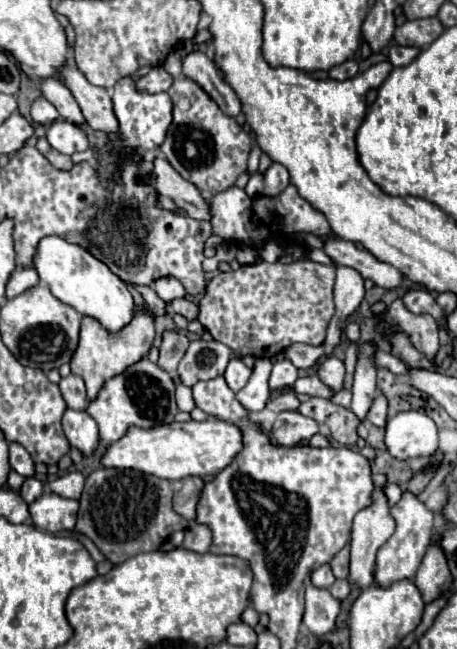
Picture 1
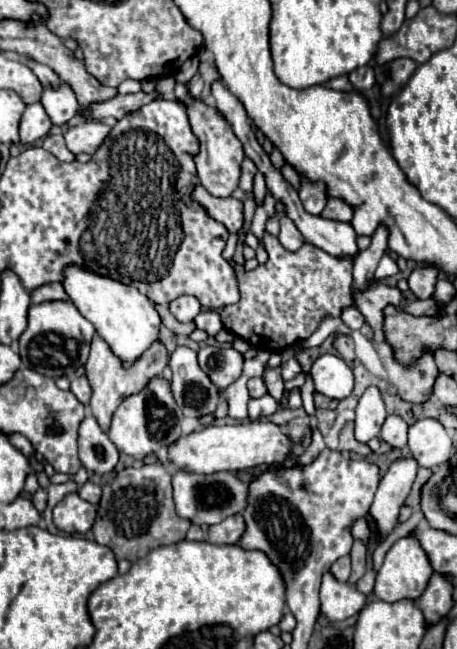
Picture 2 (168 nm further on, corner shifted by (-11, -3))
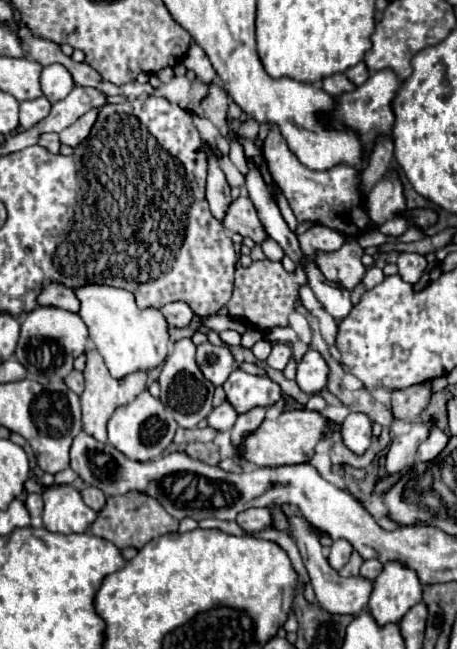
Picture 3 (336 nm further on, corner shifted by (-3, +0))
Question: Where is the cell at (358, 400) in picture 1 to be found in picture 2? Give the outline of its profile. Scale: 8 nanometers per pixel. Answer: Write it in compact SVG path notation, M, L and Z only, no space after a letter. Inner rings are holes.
M369 386L355 408L355 438L359 442L369 442L371 438L377 438L385 418L387 412L381 390L377 386Z

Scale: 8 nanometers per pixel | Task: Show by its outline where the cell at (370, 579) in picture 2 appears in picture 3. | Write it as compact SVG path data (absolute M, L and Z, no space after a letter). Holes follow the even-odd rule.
M369 559L361 565L361 577L365 579L375 579L383 571L383 563L377 559Z

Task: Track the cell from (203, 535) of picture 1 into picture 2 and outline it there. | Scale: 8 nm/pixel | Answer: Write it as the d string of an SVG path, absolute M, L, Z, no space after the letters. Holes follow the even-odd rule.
M235 514L235 516L229 516L227 520L223 520L219 524L209 526L207 542L217 544L217 546L221 546L221 544L235 544L241 538L243 530L245 530L243 516Z

